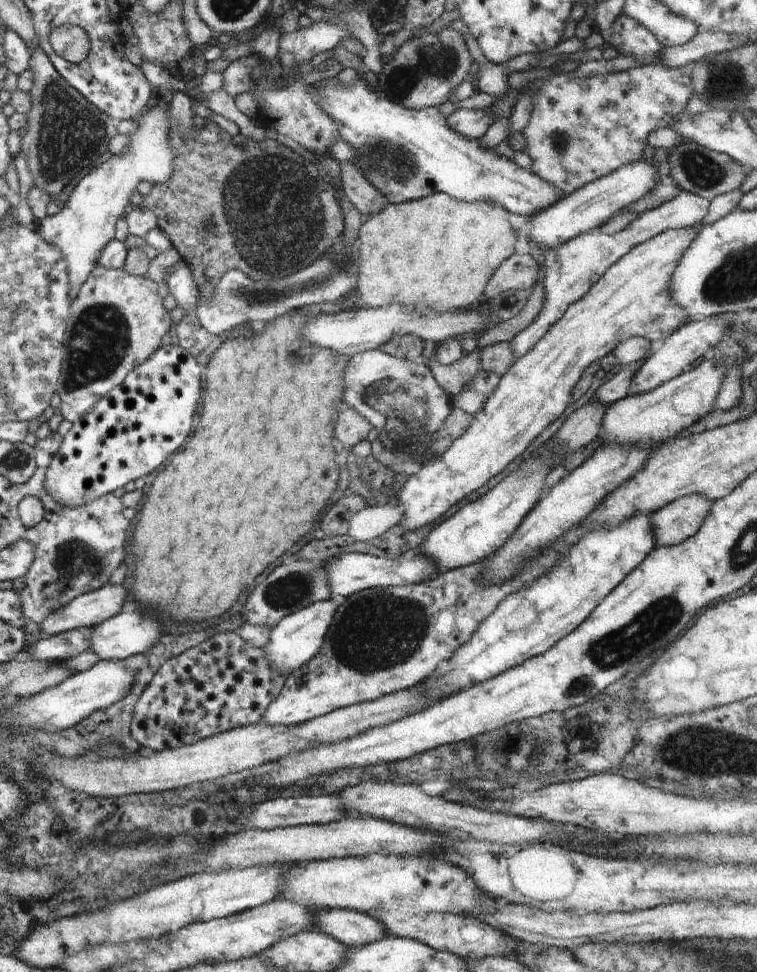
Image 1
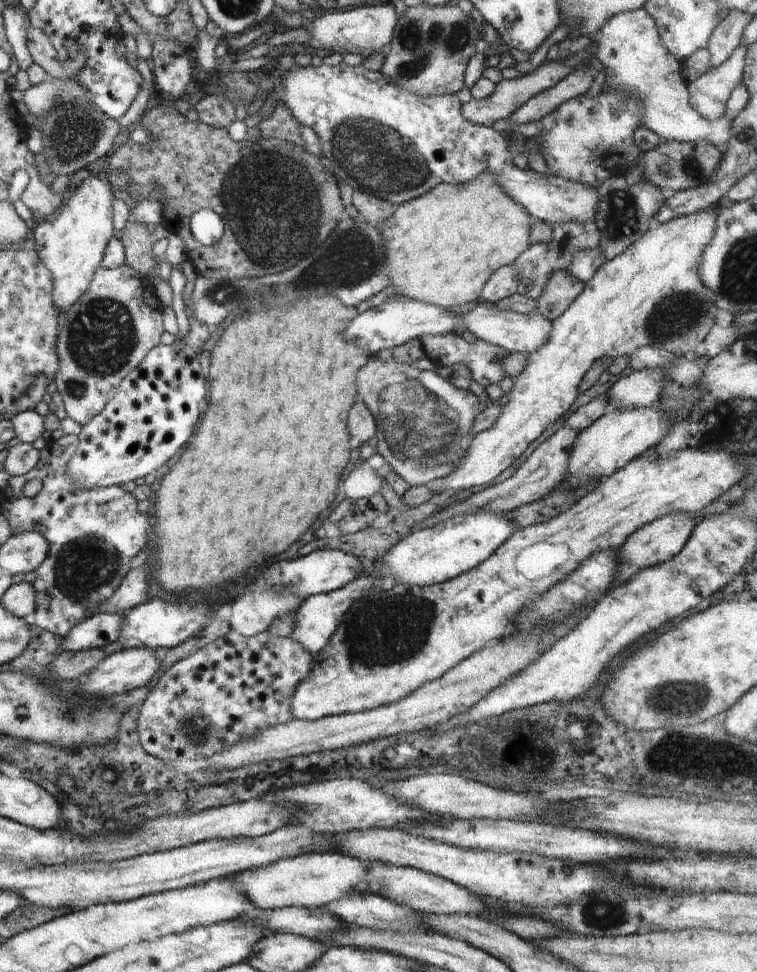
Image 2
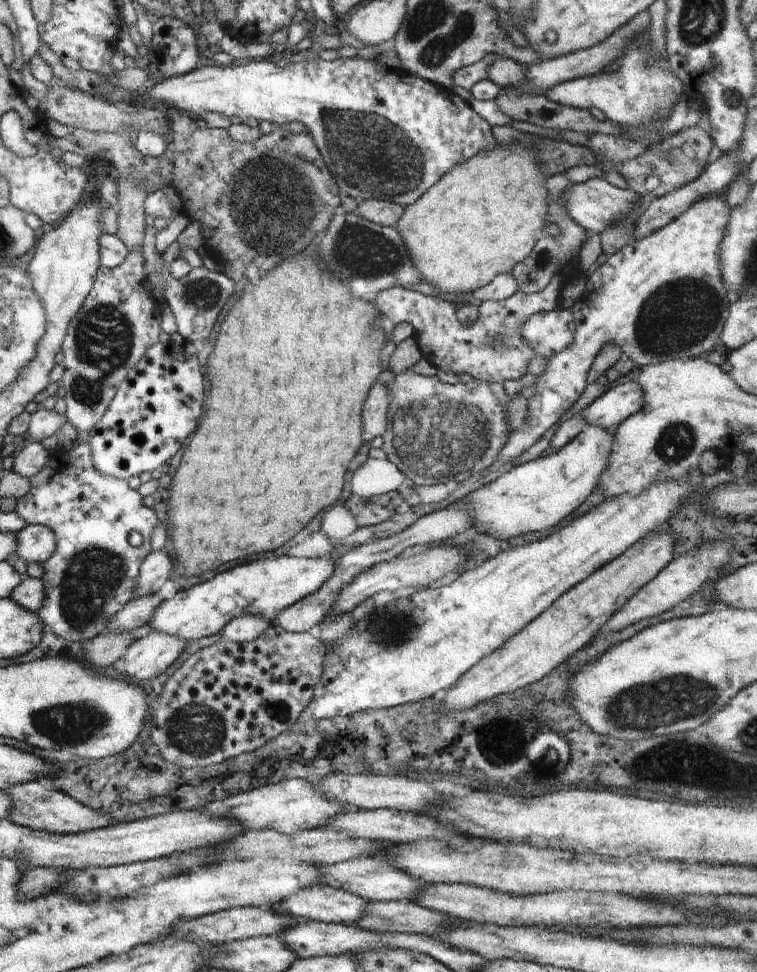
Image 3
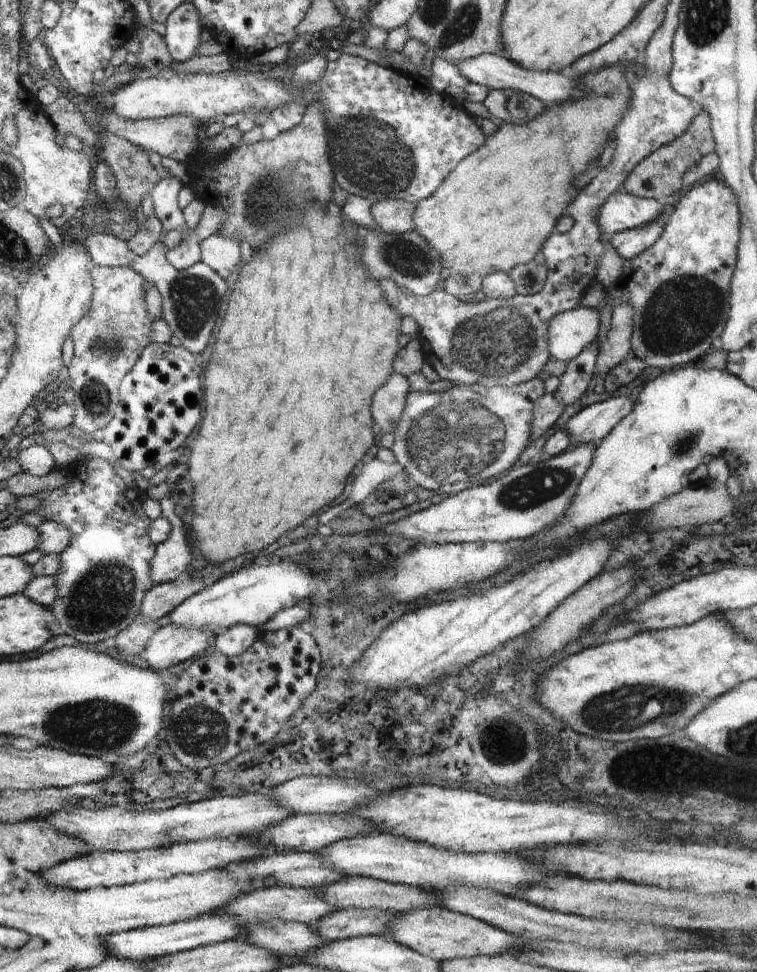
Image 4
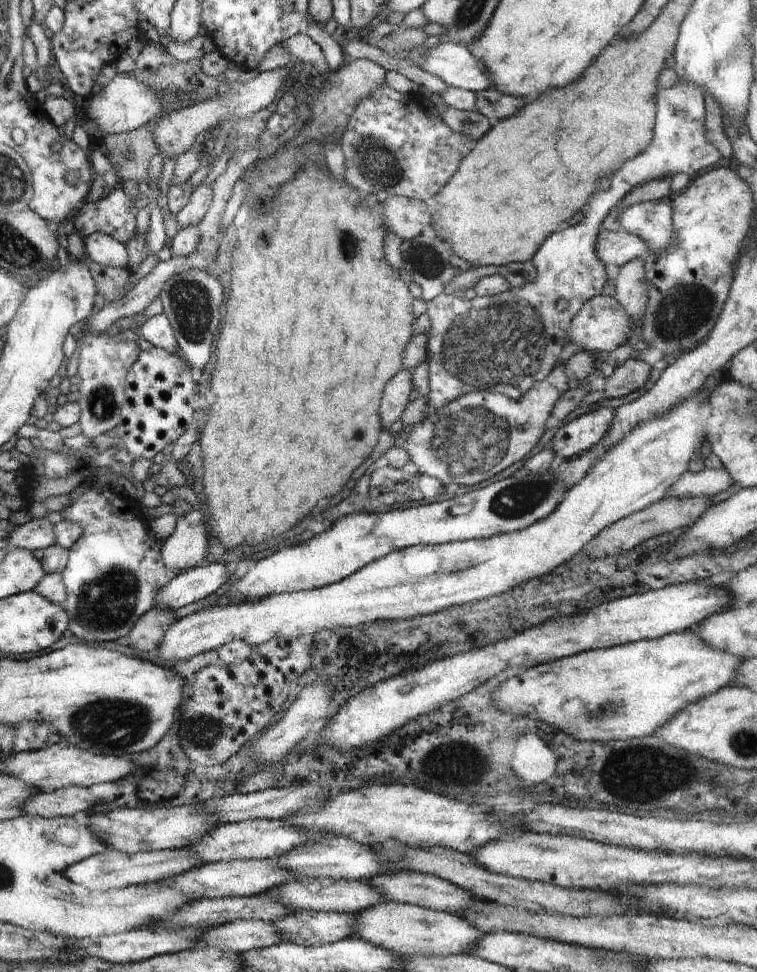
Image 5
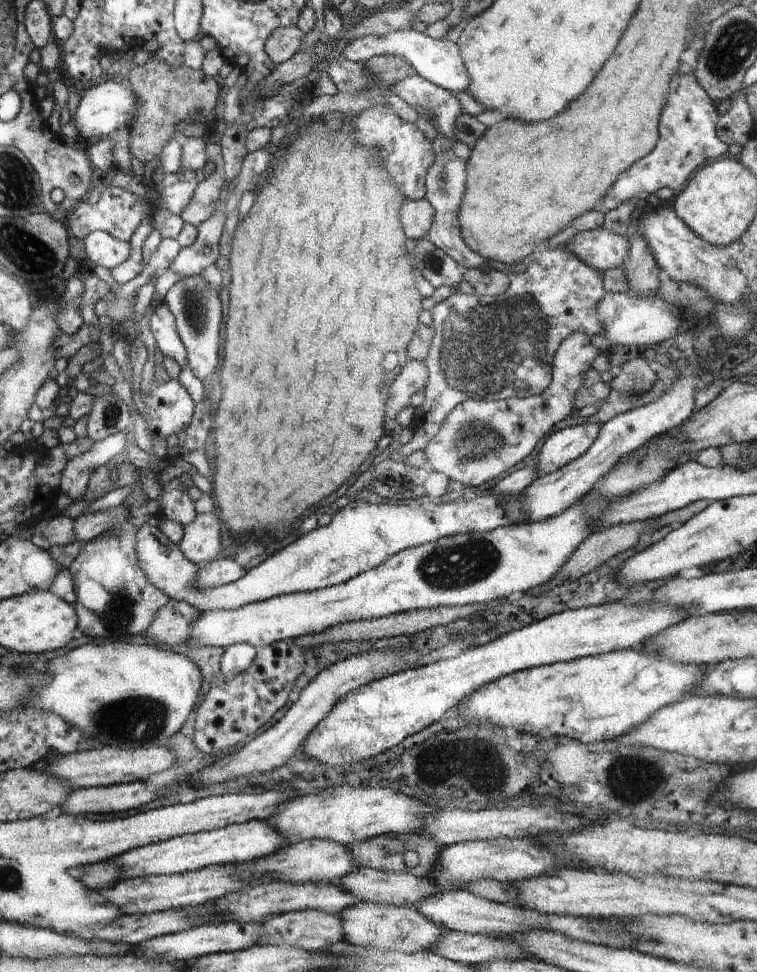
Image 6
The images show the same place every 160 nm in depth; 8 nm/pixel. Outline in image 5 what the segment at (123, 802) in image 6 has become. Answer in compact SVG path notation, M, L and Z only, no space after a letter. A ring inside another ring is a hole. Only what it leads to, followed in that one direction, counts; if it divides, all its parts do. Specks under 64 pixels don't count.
M66 788L44 793L39 791L32 800L24 804L24 815L50 819L73 817L78 810L88 812L98 804L98 798L88 788Z

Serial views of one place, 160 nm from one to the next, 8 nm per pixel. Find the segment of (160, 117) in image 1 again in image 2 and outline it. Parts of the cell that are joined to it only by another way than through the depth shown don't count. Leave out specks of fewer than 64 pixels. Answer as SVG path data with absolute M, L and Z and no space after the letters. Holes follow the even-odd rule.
M90 176L82 182L74 194L70 194L68 202L61 210L57 211L53 217L42 220L36 226L36 229L31 232L37 255L53 275L53 301L62 314L66 313L86 294L93 282L96 270L101 267L104 249L110 238L112 238L115 229L113 227L114 193L114 187L107 179L99 180L96 176Z

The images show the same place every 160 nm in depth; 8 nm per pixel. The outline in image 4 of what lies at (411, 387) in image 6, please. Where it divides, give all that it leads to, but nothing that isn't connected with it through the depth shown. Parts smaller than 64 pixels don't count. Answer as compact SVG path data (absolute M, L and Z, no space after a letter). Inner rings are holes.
M399 373L390 374L386 384L378 388L378 392L372 398L372 416L376 432L382 435L396 433L409 392L407 377Z

